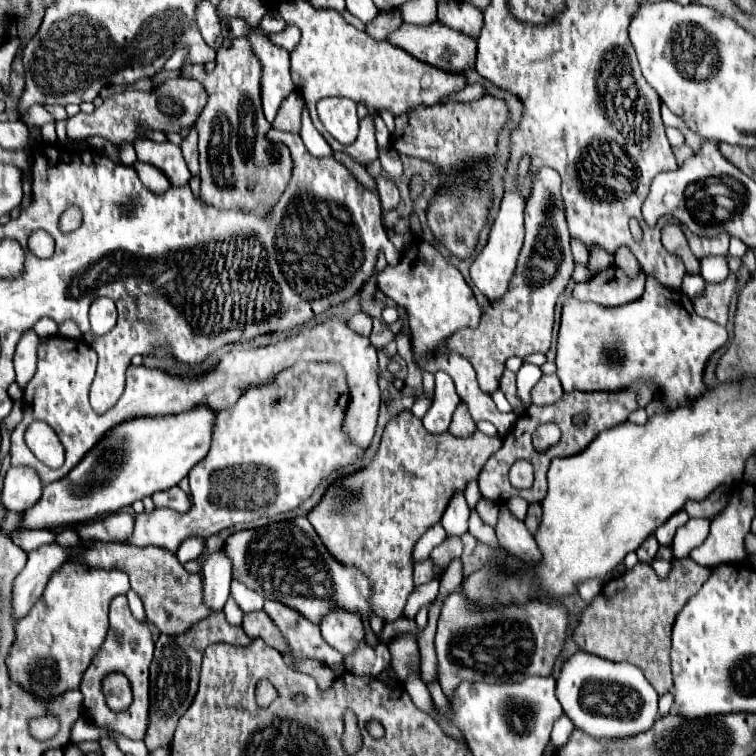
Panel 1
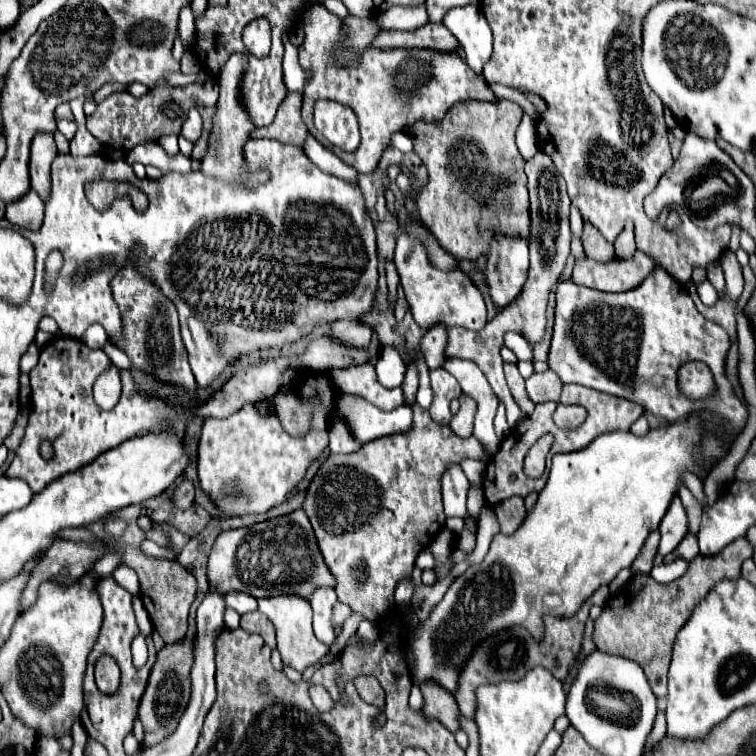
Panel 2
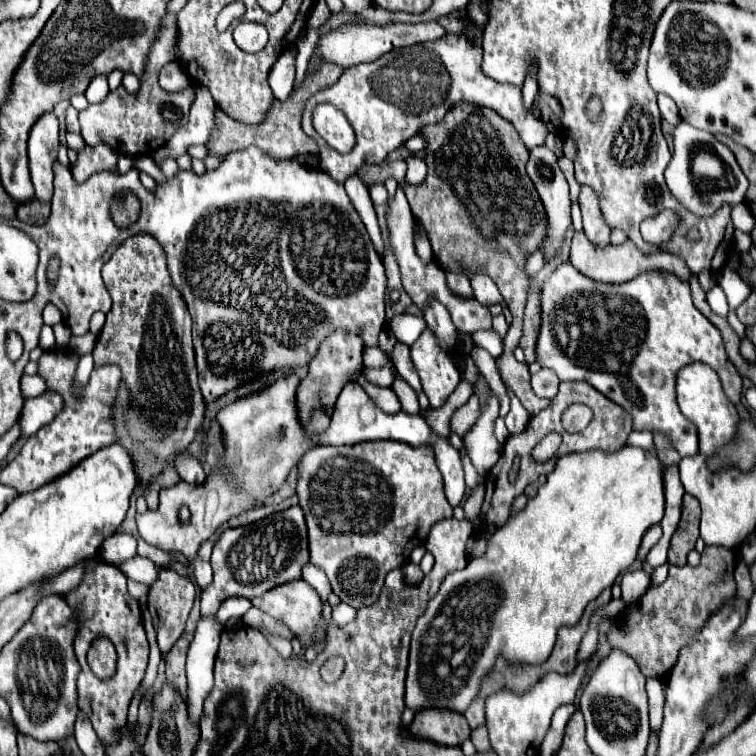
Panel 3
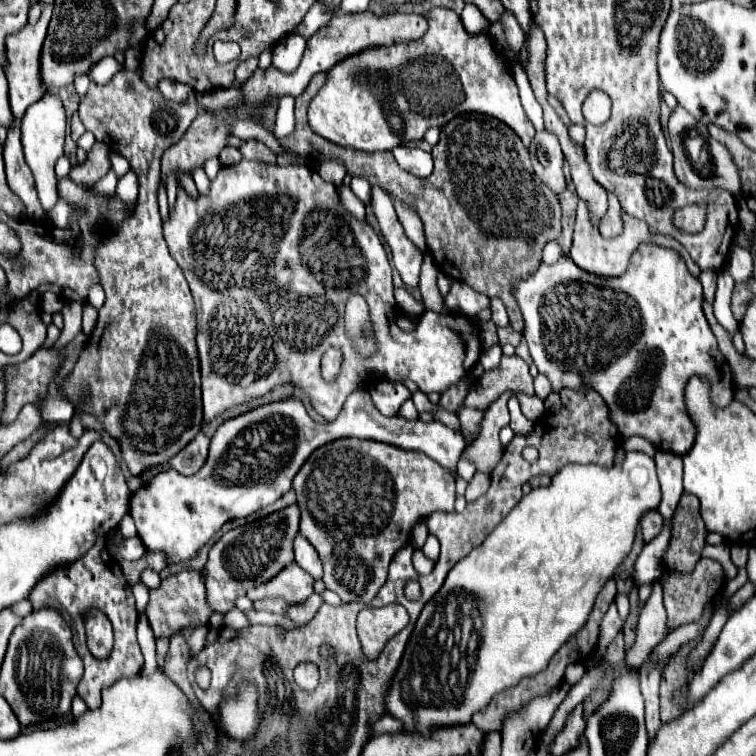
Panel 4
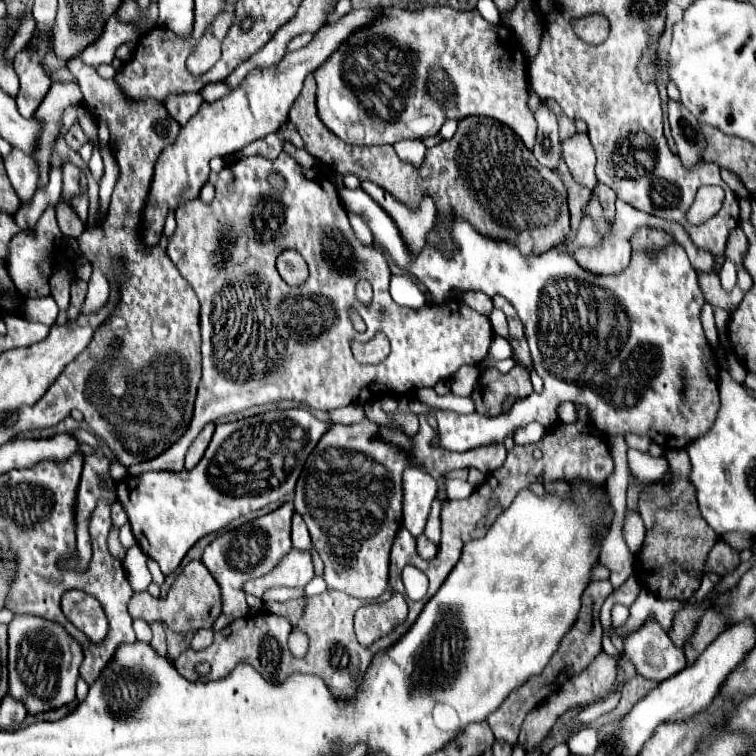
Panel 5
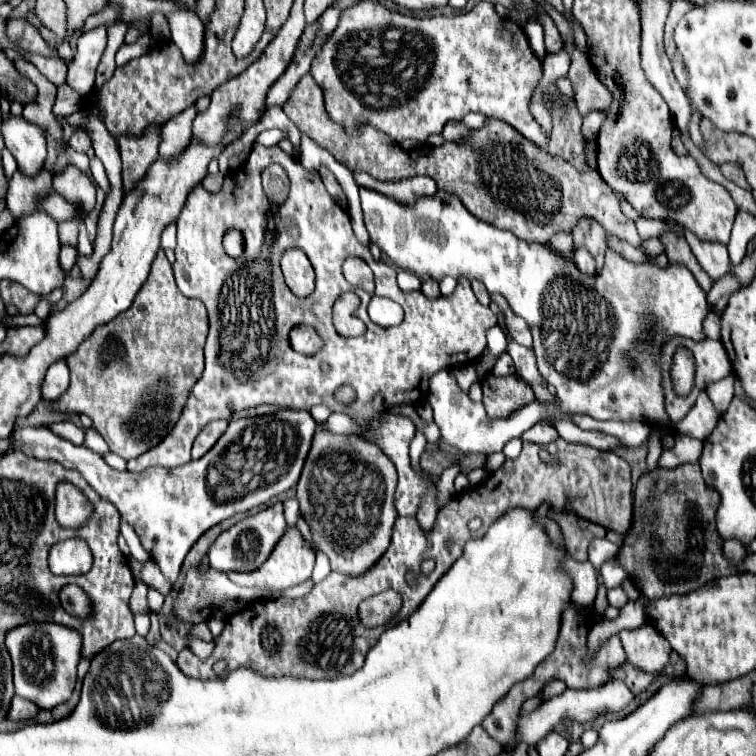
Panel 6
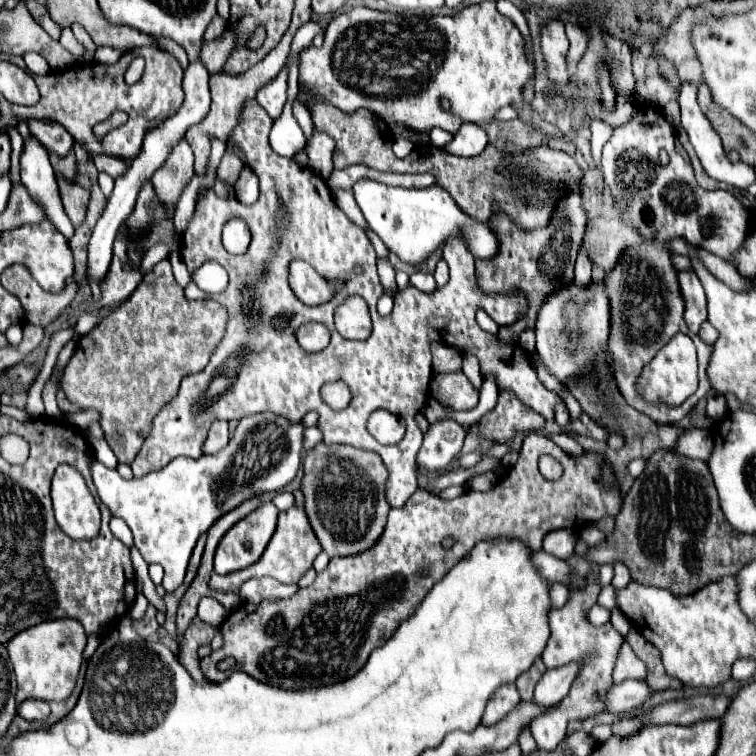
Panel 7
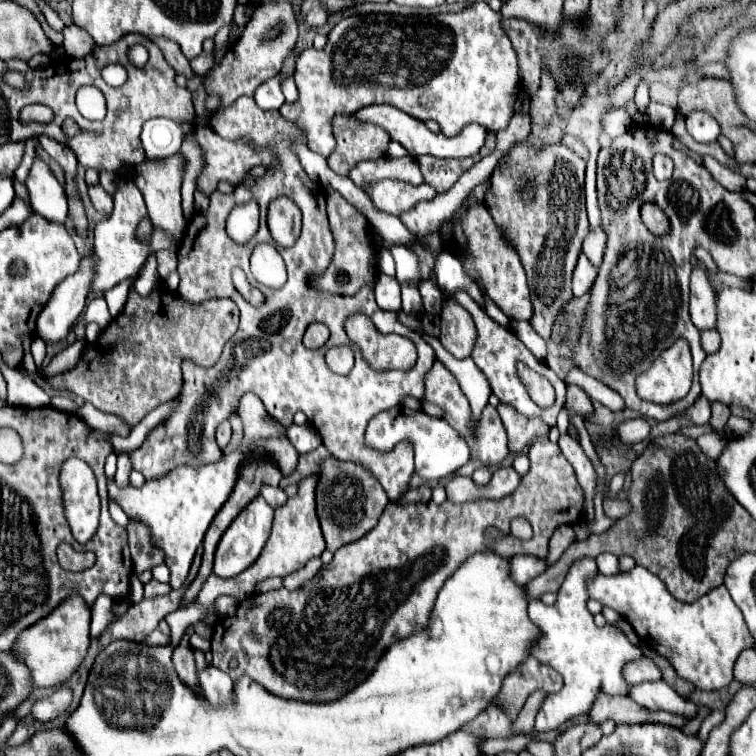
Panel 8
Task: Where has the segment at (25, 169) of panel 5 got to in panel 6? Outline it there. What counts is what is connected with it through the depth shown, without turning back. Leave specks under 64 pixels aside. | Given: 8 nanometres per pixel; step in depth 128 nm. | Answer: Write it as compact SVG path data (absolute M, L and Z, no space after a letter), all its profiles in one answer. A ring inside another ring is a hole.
M42 170L36 178L26 178L16 172L6 196L8 210L16 220L32 216L34 212L46 212L56 222L63 222L76 212L76 208L54 190L52 174L48 174L48 170Z

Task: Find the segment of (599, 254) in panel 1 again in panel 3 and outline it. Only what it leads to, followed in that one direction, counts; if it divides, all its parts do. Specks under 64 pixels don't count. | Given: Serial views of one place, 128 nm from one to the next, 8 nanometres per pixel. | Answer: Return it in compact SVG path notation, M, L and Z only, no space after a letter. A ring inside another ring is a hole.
M590 186L580 188L580 208L582 208L582 220L584 220L584 232L596 246L610 244L610 228L600 212L600 202L596 192Z

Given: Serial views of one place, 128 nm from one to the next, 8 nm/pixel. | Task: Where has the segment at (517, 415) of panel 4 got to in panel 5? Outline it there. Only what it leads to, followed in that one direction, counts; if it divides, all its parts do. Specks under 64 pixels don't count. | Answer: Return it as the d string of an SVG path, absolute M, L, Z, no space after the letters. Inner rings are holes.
M532 422L532 424L524 426L524 430L514 434L514 442L516 444L534 444L534 442L540 442L544 436L546 436L546 428L538 422Z

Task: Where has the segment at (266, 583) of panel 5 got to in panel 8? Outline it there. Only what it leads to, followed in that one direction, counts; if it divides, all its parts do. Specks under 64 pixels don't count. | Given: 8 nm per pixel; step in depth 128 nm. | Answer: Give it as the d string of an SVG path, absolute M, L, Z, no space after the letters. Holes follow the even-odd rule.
M318 474L302 478L300 484L298 484L296 496L288 498L284 506L276 508L272 534L270 534L260 558L248 570L244 570L244 572L240 572L238 576L232 576L232 578L223 579L212 573L204 582L200 594L194 600L194 604L208 610L208 608L212 608L214 600L222 594L244 600L244 598L252 596L256 582L262 582L270 576L284 578L286 574L302 568L310 558L320 556L326 550L326 542L324 542L322 530L320 530L320 520L318 520L318 514L316 514L316 484L318 484Z

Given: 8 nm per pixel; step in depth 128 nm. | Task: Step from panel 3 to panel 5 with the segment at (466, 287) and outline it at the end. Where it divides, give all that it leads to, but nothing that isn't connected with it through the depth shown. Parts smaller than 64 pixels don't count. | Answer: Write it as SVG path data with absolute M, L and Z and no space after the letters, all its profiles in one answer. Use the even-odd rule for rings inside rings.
M480 291L462 292L460 298L462 298L470 308L486 316L489 315L488 311L494 307L492 299Z

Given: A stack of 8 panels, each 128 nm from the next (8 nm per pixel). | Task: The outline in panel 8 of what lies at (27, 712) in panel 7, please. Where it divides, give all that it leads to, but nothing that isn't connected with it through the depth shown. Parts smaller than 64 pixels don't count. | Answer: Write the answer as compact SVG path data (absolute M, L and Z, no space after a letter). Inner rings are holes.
M62 686L56 692L52 692L46 700L38 700L32 708L32 716L40 722L50 722L54 718L58 718L62 712L66 712L66 708L72 702L72 688Z

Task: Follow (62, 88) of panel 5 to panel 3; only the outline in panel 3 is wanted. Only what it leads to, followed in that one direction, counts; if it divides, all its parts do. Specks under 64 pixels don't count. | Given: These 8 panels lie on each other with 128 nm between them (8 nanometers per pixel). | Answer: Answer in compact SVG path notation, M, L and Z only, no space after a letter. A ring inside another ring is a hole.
M54 112L42 114L30 130L28 138L28 158L30 174L36 188L36 198L44 204L52 200L52 182L54 182L54 162L60 148L58 140L58 118Z

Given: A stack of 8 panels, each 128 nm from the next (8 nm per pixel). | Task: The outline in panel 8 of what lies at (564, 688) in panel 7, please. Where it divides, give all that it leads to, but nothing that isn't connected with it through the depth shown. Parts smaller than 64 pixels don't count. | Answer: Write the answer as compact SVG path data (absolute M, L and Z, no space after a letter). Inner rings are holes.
M538 690L536 694L532 694L528 700L526 700L526 704L524 704L524 708L520 710L520 714L518 714L518 718L514 720L514 724L512 724L512 732L516 734L516 732L532 732L534 728L534 716L536 716L536 712L538 712L538 708L540 708L540 702L544 700L544 696L546 696L546 692L542 692L542 690Z

